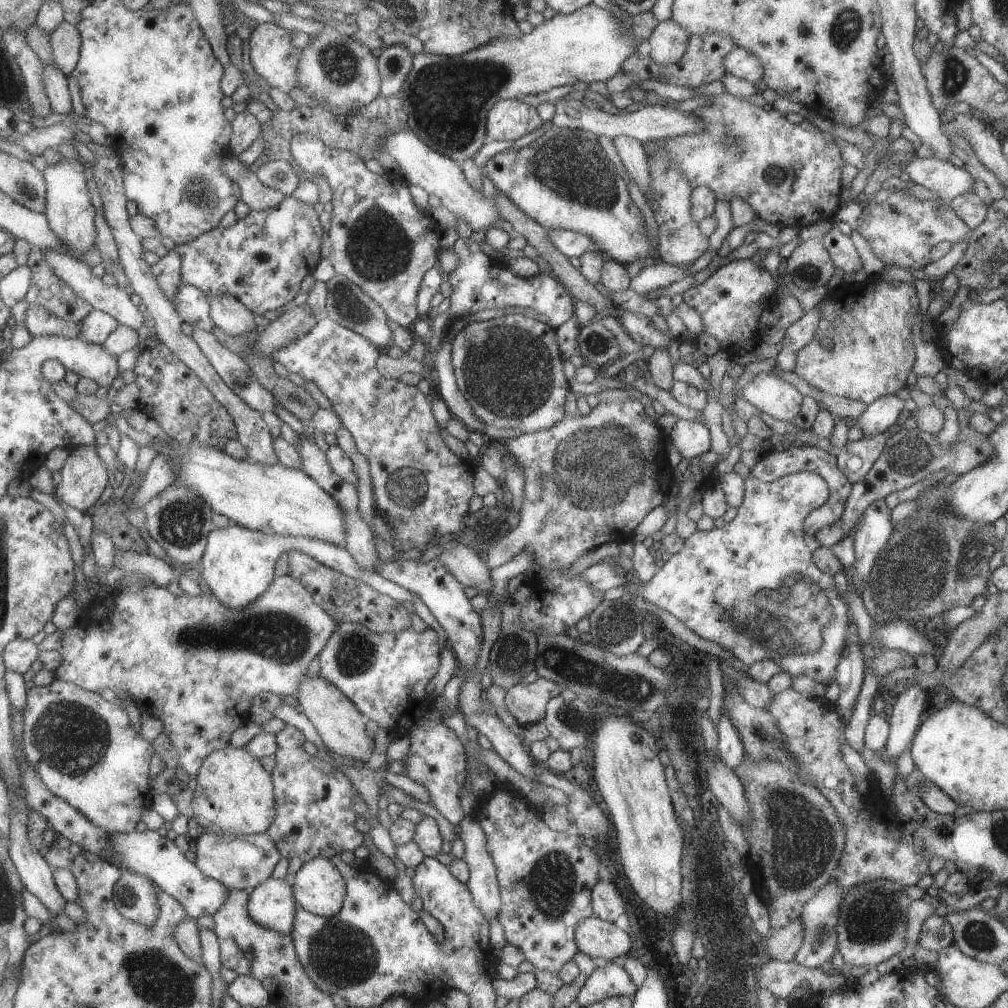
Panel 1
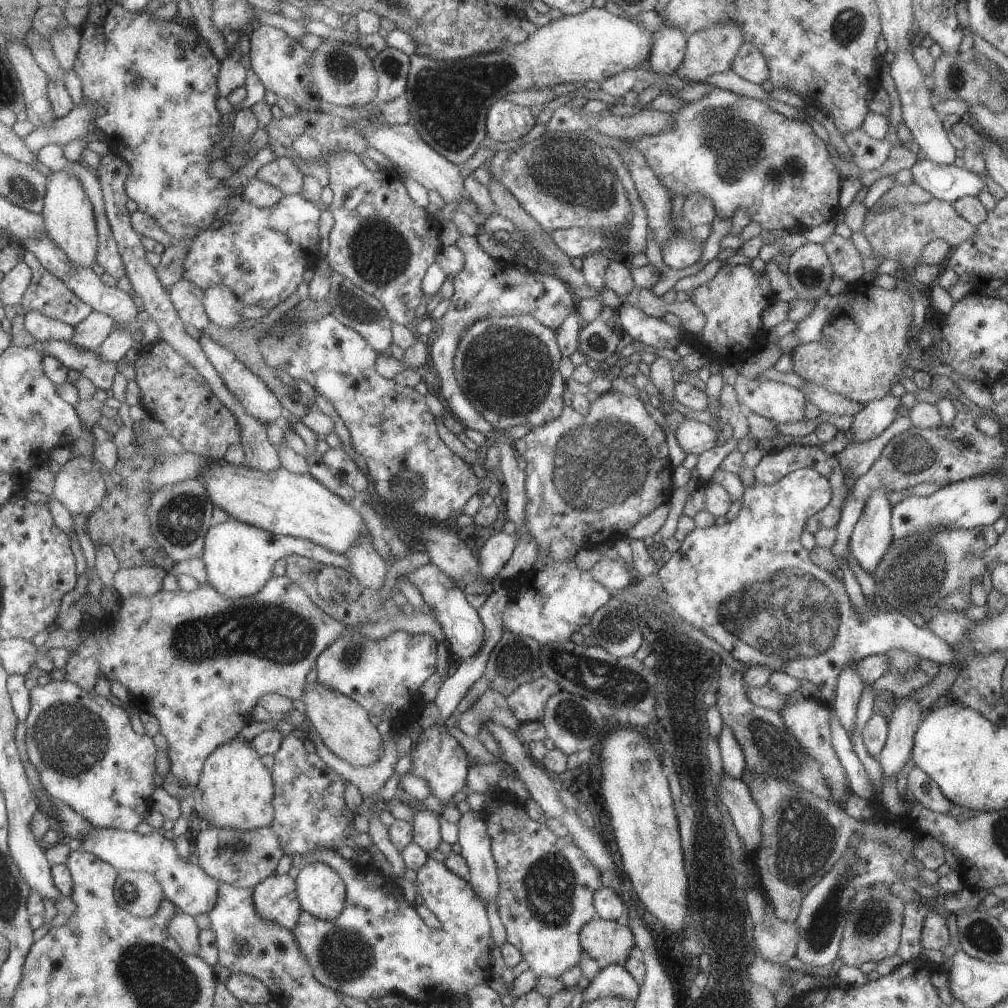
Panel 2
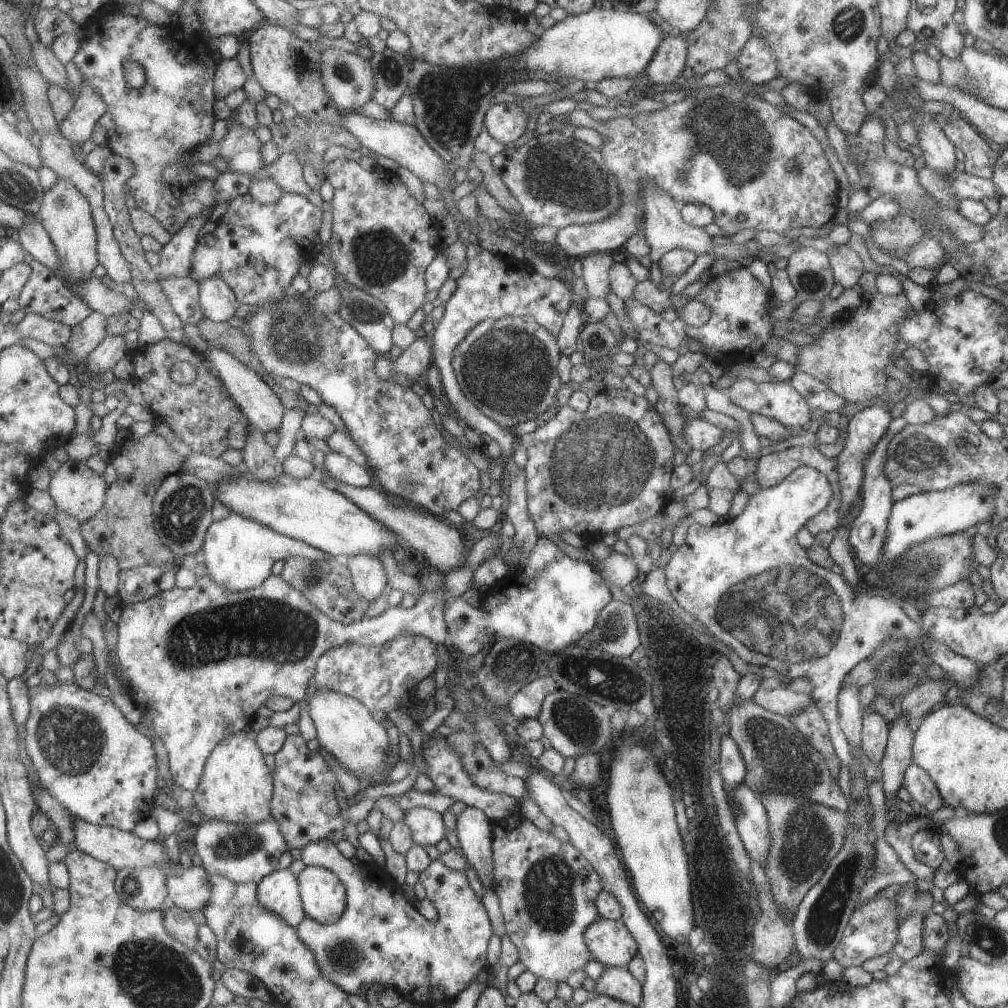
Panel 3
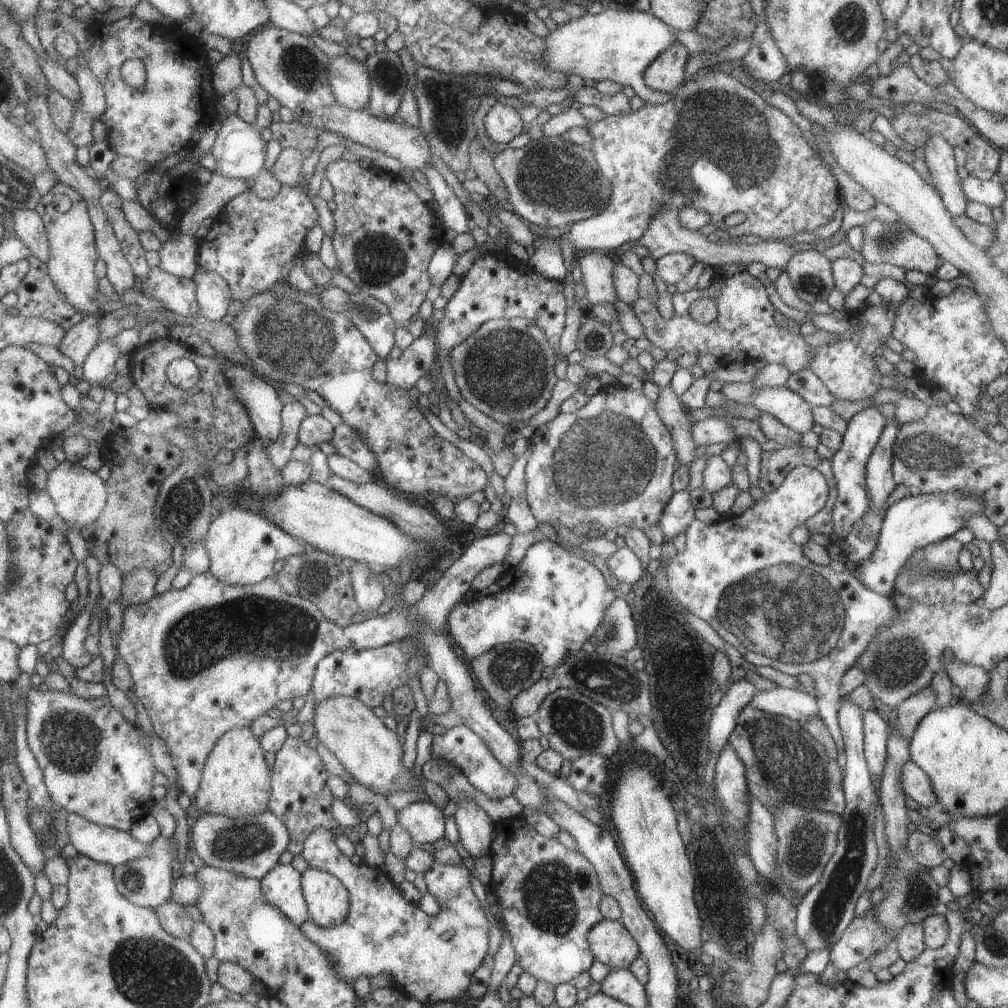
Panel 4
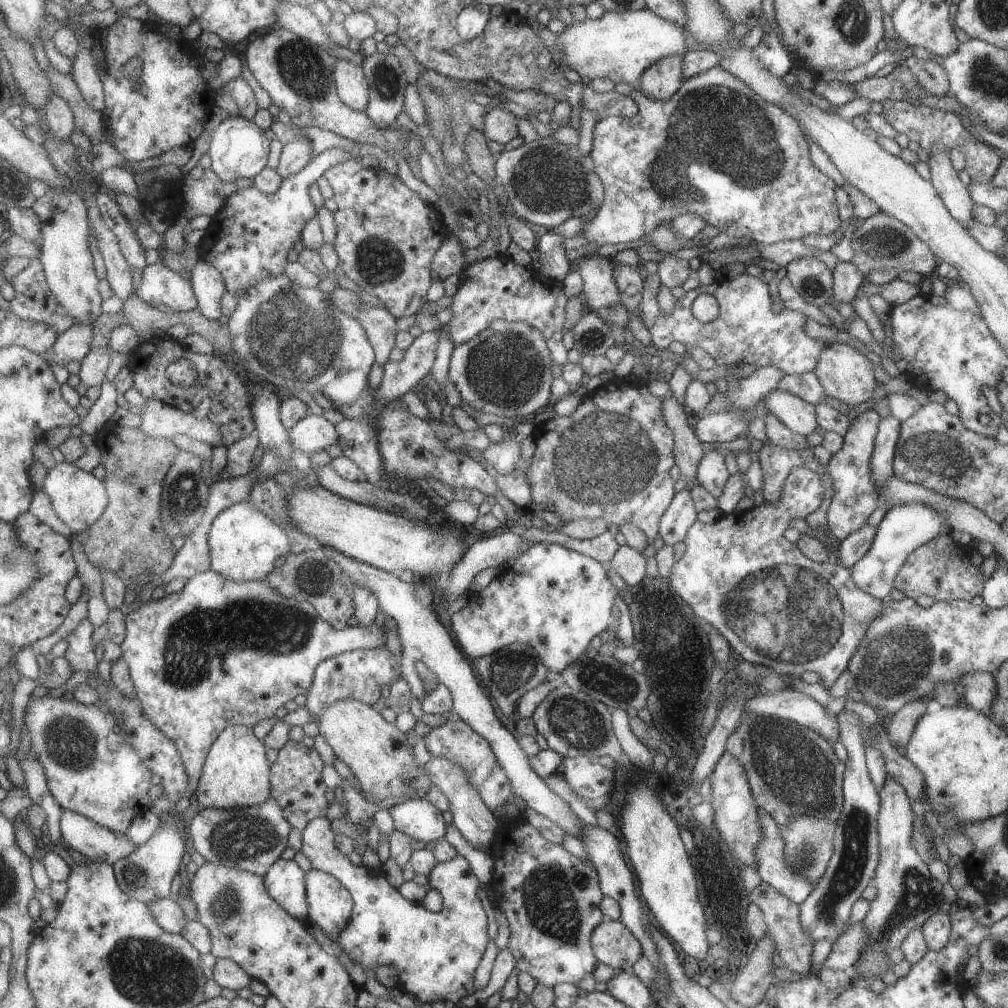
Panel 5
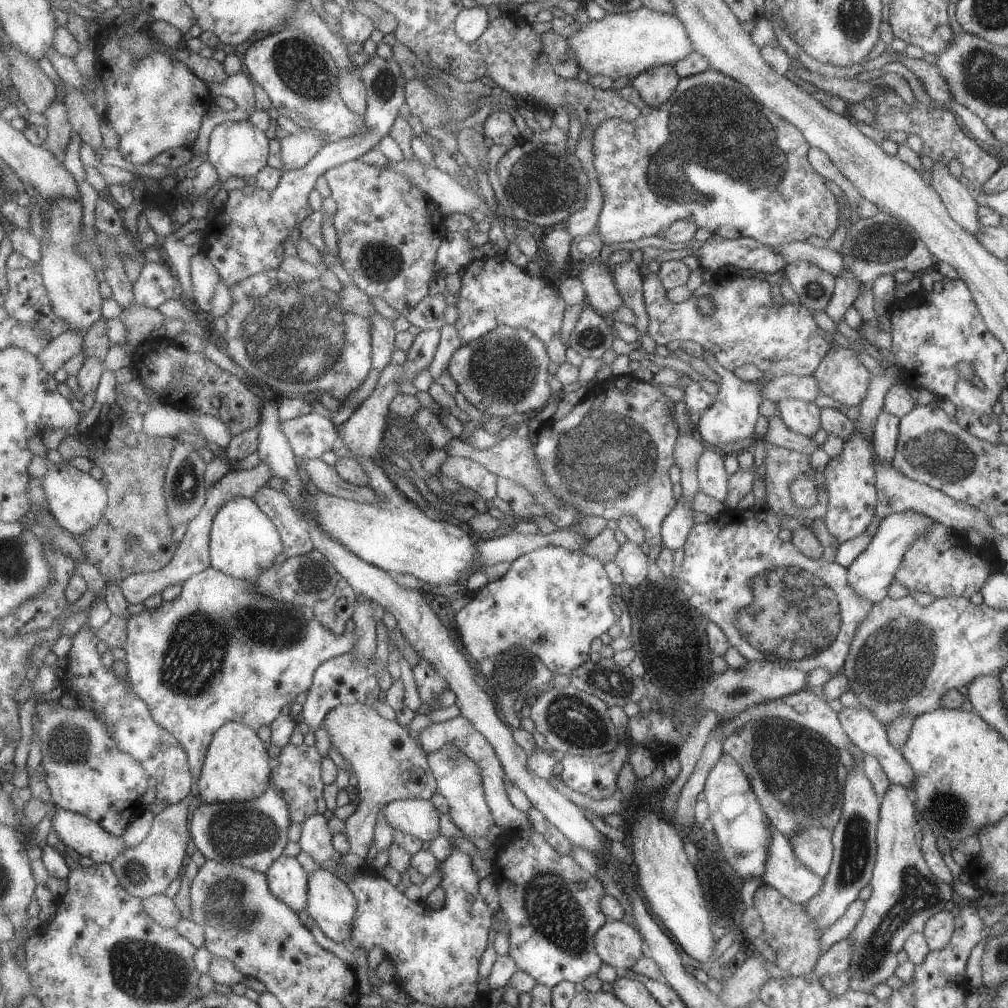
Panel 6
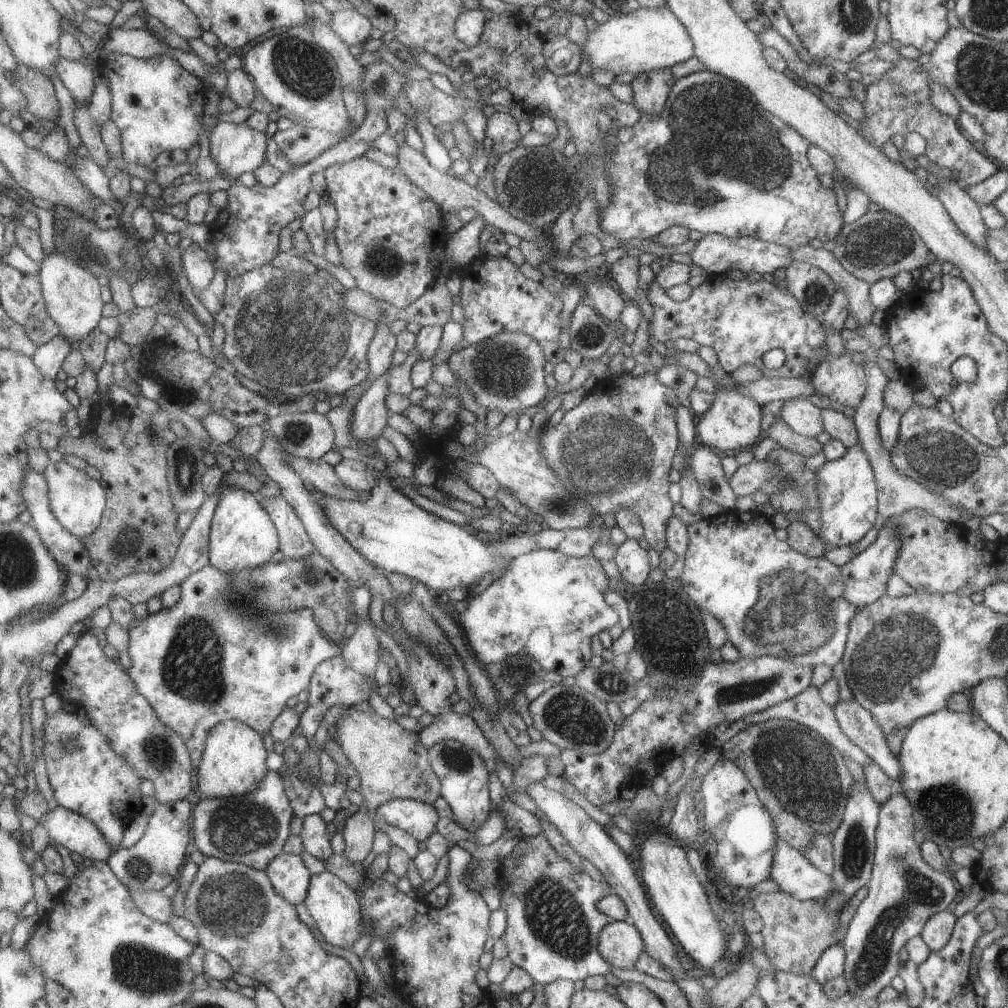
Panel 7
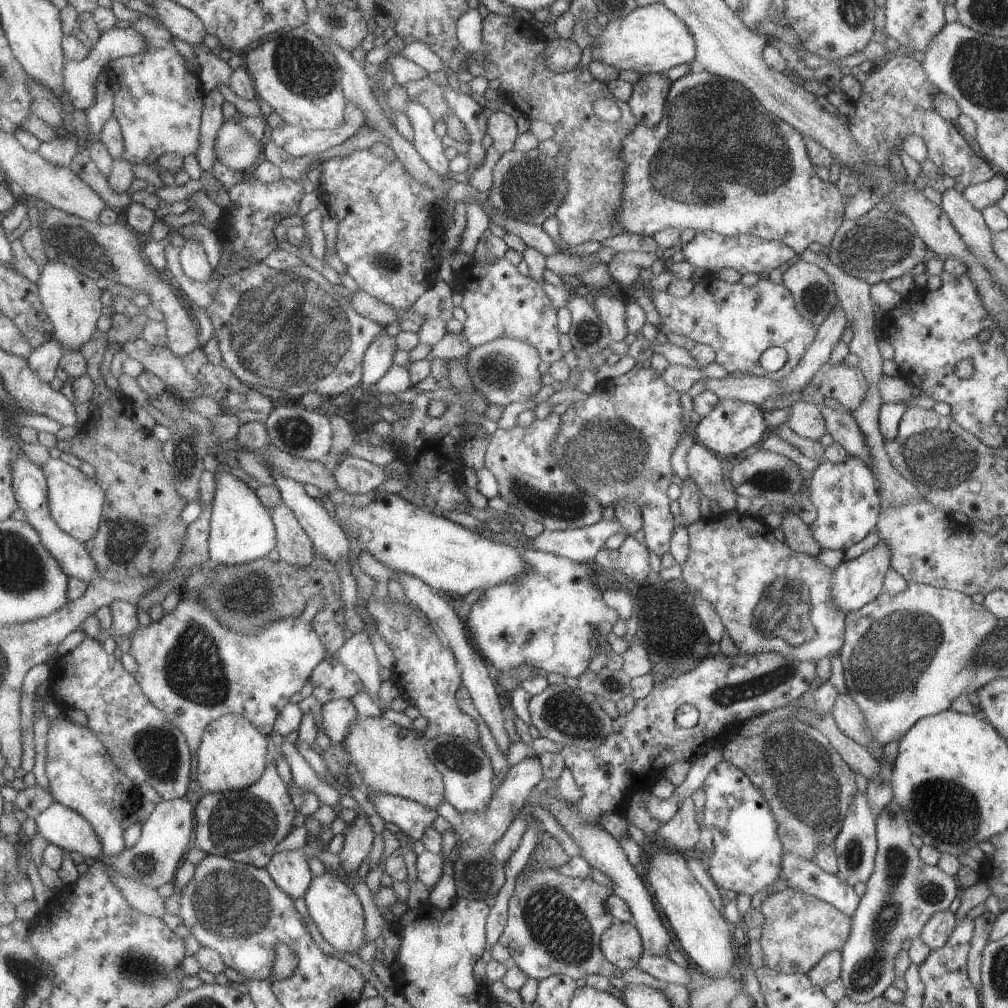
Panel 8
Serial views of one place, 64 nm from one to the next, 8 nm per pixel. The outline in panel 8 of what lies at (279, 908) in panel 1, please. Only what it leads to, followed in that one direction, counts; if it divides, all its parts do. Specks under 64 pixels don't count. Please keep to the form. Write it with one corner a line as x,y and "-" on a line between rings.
307,848
281,851
267,866
273,880
294,899
305,898
314,877
307,862
309,854

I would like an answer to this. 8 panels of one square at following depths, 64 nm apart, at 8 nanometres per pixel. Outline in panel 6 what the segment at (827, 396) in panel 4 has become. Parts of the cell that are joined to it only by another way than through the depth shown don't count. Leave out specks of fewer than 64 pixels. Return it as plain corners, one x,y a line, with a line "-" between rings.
783,375
772,378
762,389
764,399
777,402
785,399
801,399
813,402
821,394
815,377

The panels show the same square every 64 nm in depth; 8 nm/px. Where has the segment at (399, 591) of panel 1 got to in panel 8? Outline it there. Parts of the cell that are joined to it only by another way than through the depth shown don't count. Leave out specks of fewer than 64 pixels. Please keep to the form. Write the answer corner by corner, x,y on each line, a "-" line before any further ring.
217,471
218,485
210,524
210,564
244,565
267,557
278,545
278,532
269,510
256,491
233,474

